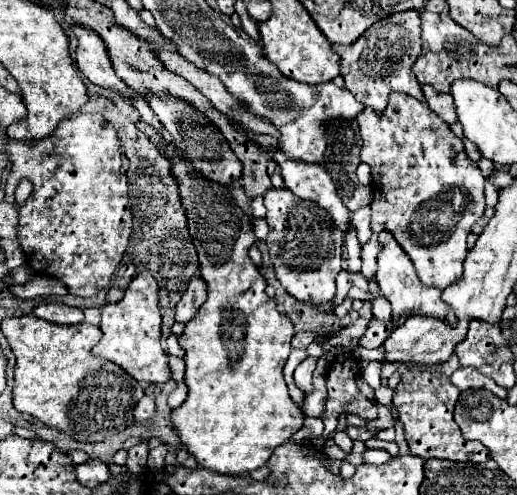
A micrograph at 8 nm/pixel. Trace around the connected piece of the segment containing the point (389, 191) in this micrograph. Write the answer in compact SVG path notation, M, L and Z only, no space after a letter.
M390 93L390 101L388 101L388 105L386 105L386 109L384 109L382 115L376 115L372 109L366 107L356 119L358 119L358 125L360 125L360 135L362 135L362 161L372 167L372 195L374 195L374 199L372 199L372 203L370 203L370 207L372 207L372 237L370 237L370 241L362 247L362 275L364 275L366 279L370 279L370 277L374 275L376 257L378 257L380 247L382 247L380 241L378 241L378 235L380 235L382 231L388 231L388 233L392 233L392 235L396 237L396 241L400 243L400 247L402 247L402 249L408 253L408 257L412 259L420 281L422 281L424 285L428 285L428 287L436 287L436 289L444 291L446 287L454 285L454 283L460 279L460 275L462 275L462 263L464 263L466 253L468 253L468 249L466 249L466 237L468 237L468 233L470 233L470 227L484 215L484 209L486 209L486 205L484 205L484 175L482 175L480 167L478 167L474 161L468 159L462 141L452 133L452 129L450 129L424 101L418 101L418 99L410 97L410 95Z

